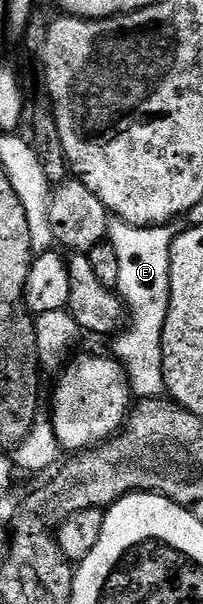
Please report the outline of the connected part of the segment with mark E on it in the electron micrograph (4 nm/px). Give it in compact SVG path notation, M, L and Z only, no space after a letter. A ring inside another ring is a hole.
M117 218L110 222L108 243L120 258L116 291L128 313L128 323L113 337L112 356L126 372L130 391L138 398L158 398L166 392L162 377L162 331L170 301L170 247L176 235L172 229L170 226L134 228Z

